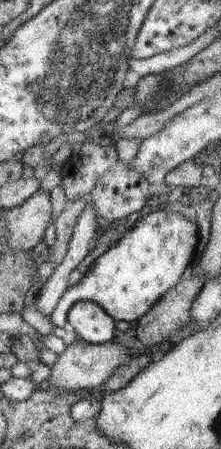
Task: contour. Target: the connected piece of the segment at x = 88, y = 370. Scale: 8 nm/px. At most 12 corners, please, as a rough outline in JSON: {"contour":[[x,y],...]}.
{"contour":[[67,345],[45,387],[95,391],[137,349]]}

